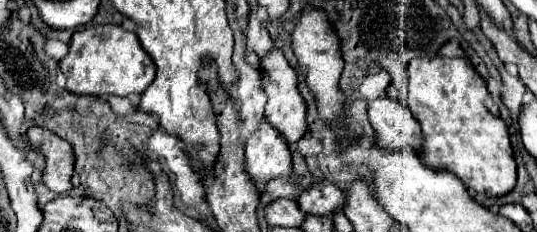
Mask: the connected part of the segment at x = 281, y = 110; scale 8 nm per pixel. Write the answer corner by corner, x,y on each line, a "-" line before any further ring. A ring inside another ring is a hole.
273,49
263,61
261,61
261,77
263,77
263,89
269,97
267,105
265,105
265,119
269,125
273,125
281,137
287,141
287,145
297,143
299,139
303,139
309,133
309,123
305,119
305,101
297,91
297,75
295,71
289,67
287,59
283,57
283,53
279,49

